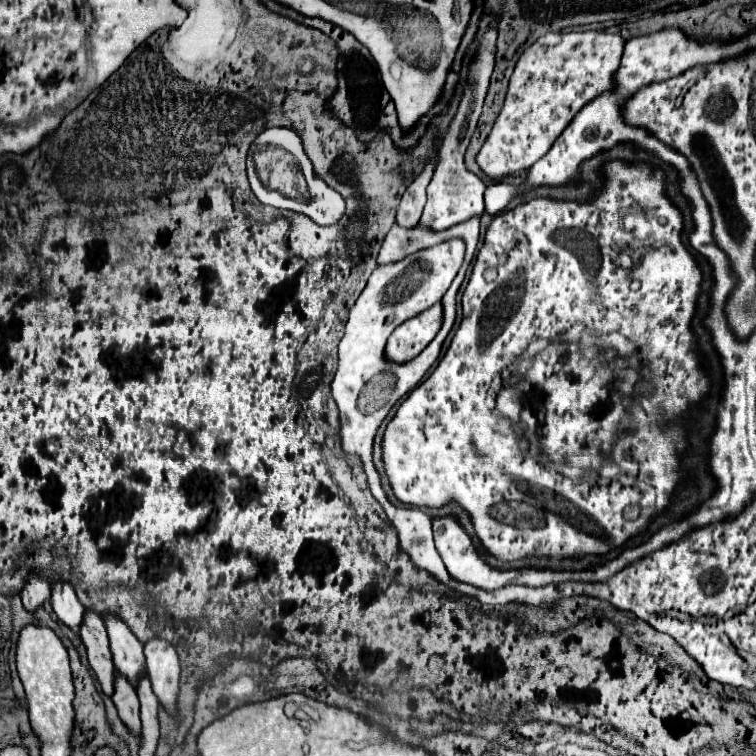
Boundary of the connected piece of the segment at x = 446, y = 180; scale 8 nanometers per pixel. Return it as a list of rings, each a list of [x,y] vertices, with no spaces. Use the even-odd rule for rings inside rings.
[[[493,23],[489,27],[489,31],[485,33],[485,43],[483,43],[481,51],[479,51],[479,55],[475,57],[475,63],[469,67],[469,81],[467,81],[467,85],[463,89],[459,111],[457,111],[457,115],[455,115],[455,119],[453,119],[453,123],[449,127],[449,133],[447,133],[447,137],[443,141],[441,151],[439,151],[439,163],[437,163],[433,179],[429,183],[427,205],[425,205],[425,211],[423,211],[423,217],[421,217],[421,225],[427,227],[429,231],[447,231],[453,225],[459,225],[459,223],[469,221],[473,217],[481,217],[483,211],[485,211],[485,205],[483,205],[485,185],[475,173],[471,173],[465,167],[463,155],[465,155],[469,139],[471,139],[471,135],[475,131],[477,119],[481,115],[483,99],[485,99],[485,93],[487,93],[487,87],[489,87],[489,77],[491,77],[491,71],[493,71],[495,39],[497,39],[497,23]]]

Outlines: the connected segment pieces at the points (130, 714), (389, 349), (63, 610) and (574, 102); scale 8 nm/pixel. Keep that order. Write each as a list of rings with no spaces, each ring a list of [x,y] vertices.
[[[117,673],[115,693],[113,693],[111,699],[113,699],[113,703],[115,703],[117,711],[119,711],[121,721],[127,725],[127,729],[131,731],[131,735],[139,737],[141,735],[139,697],[137,697],[137,691],[125,683],[125,677],[119,677],[119,673]]]
[[[441,303],[429,307],[425,313],[399,325],[385,345],[385,359],[391,363],[405,363],[417,357],[437,335],[441,327]]]
[[[55,583],[53,585],[51,603],[53,603],[53,609],[55,609],[59,621],[65,623],[69,629],[79,631],[85,609],[79,603],[79,599],[77,599],[77,595],[69,583]]]
[[[607,31],[547,33],[525,49],[509,81],[509,91],[501,115],[491,135],[481,147],[479,167],[491,177],[501,179],[515,171],[529,169],[539,161],[573,115],[589,99],[611,89],[611,75],[619,65],[625,41]]]

